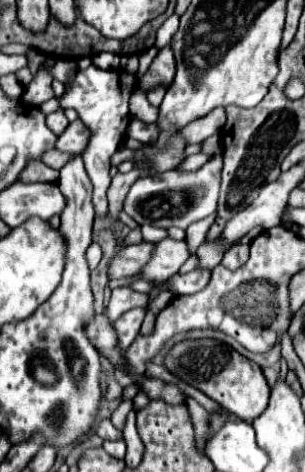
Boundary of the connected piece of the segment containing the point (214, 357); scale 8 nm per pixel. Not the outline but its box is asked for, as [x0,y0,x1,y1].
[164,338,270,422]

